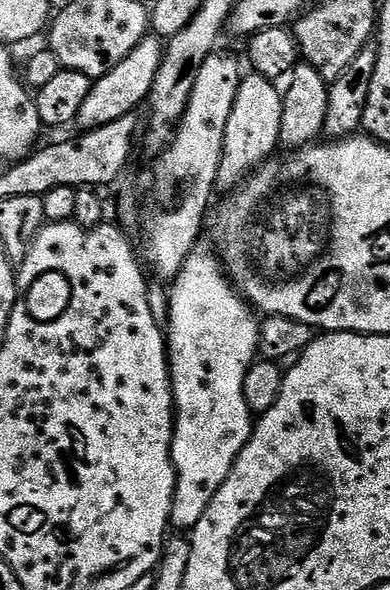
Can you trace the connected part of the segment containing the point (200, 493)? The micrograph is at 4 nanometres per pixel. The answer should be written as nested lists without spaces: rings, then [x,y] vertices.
[[[201,249],[194,250],[193,254],[187,257],[181,272],[171,280],[168,292],[167,354],[175,412],[171,450],[173,468],[177,474],[169,518],[174,528],[192,529],[211,505],[223,481],[227,481],[227,477],[233,471],[233,463],[253,436],[255,415],[249,410],[245,400],[243,381],[259,355],[259,319],[240,290],[231,285],[231,279],[220,258],[216,254],[208,255]]]

